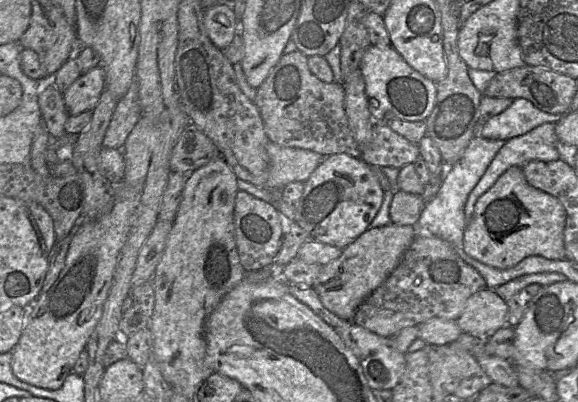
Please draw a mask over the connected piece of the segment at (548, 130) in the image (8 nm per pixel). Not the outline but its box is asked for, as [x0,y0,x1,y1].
[464,122,560,226]

